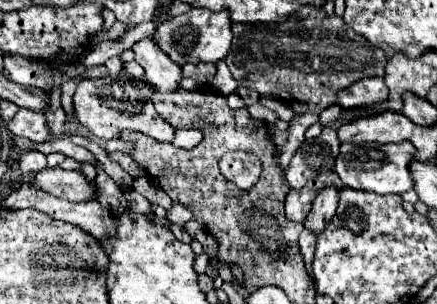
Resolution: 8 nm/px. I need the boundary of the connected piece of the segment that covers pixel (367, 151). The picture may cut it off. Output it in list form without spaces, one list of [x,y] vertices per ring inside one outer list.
[[[411,142],[399,144],[341,144],[341,152],[335,162],[335,172],[339,174],[341,182],[369,190],[375,194],[401,194],[413,188],[411,178],[411,162],[415,160],[415,146]]]

